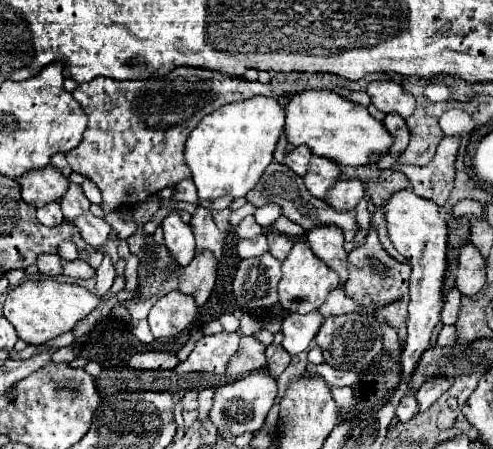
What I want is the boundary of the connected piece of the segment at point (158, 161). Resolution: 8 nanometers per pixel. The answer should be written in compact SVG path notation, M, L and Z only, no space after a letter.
M214 71L214 77L200 79L200 77L150 77L142 81L114 81L108 77L96 77L88 83L80 83L72 97L82 105L84 113L88 115L88 129L84 133L82 143L68 151L68 163L72 171L88 177L98 185L102 191L102 209L104 211L116 211L124 205L132 207L146 197L162 191L166 185L176 185L182 179L190 177L190 169L184 161L184 143L192 129L212 111L220 109L226 103L250 99L254 95L266 95L276 99L280 105L284 105L284 83L274 81L260 83L260 81L248 81L242 77L228 77L224 73Z

